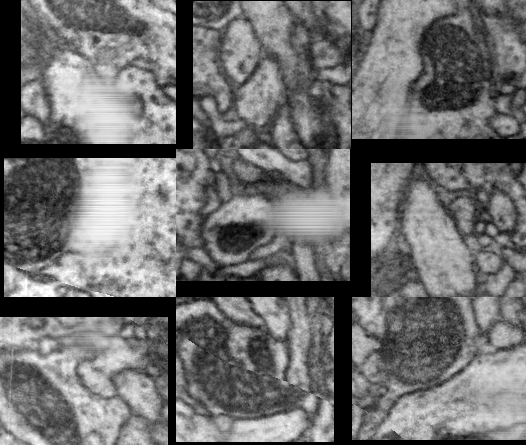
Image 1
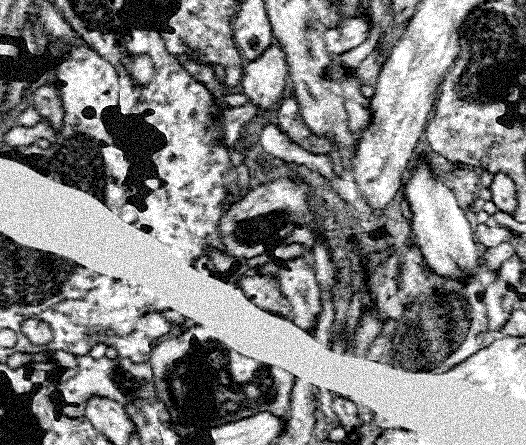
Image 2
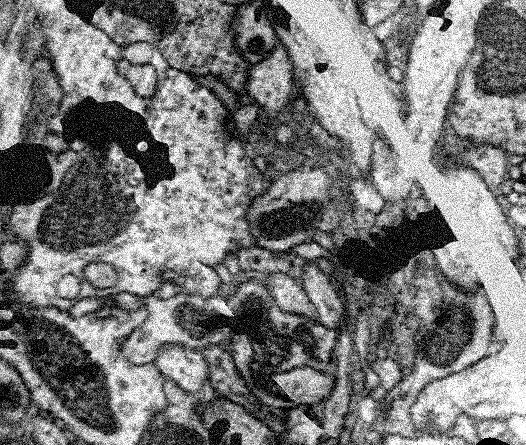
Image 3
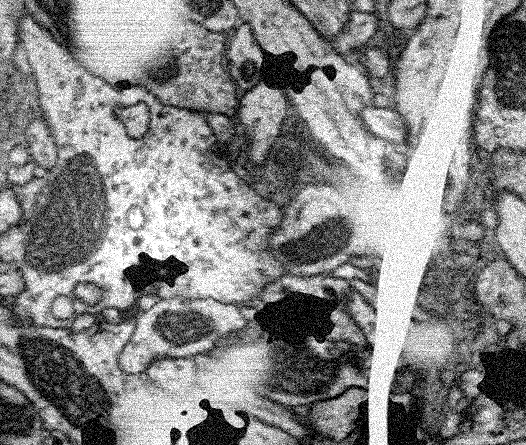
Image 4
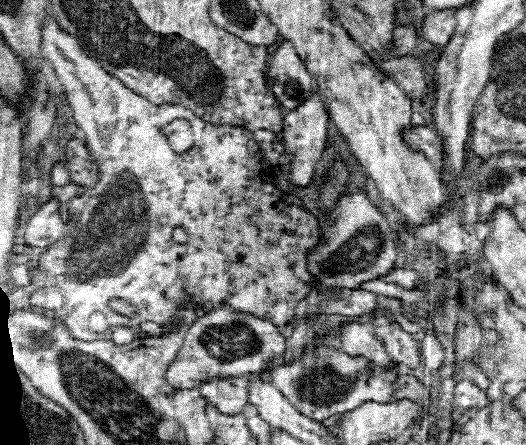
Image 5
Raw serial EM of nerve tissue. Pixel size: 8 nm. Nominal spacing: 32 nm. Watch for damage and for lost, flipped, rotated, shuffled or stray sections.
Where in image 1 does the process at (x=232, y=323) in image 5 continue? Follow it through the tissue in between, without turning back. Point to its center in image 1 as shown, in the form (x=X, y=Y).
(x=140, y=355)

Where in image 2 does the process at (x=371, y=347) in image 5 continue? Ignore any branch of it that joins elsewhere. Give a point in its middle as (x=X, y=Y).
(x=265, y=292)

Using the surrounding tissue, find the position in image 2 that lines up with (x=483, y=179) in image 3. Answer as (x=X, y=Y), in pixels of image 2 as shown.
(x=454, y=198)

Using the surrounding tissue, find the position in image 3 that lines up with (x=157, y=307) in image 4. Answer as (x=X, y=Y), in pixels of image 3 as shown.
(x=179, y=295)

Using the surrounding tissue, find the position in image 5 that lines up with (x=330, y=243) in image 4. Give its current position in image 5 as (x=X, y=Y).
(x=356, y=258)

